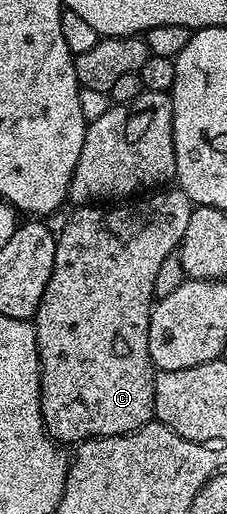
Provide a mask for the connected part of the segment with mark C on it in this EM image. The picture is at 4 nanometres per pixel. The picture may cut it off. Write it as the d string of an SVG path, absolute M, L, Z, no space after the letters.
M161 189L156 193L146 194L136 201L125 201L120 205L78 206L74 210L77 212L66 221L65 228L57 235L55 265L51 269L51 281L47 281L47 289L43 289L43 301L39 301L39 309L31 322L37 334L37 352L41 358L41 416L45 422L46 431L54 440L62 444L76 445L98 435L125 435L128 431L138 431L140 427L146 427L154 422L155 368L149 352L149 318L157 295L155 277L159 277L159 265L163 265L163 257L174 254L180 248L183 233L187 233L187 221L191 221L191 213L195 206L185 191L165 190L169 189Z

